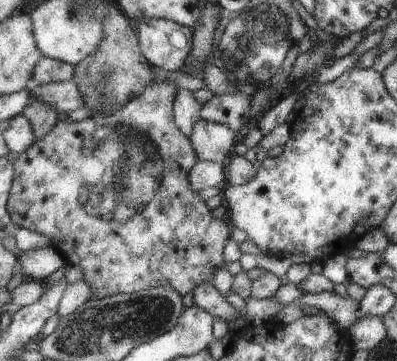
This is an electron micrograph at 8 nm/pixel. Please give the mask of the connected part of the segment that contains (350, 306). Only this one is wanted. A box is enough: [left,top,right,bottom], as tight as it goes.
[293,292,359,331]

